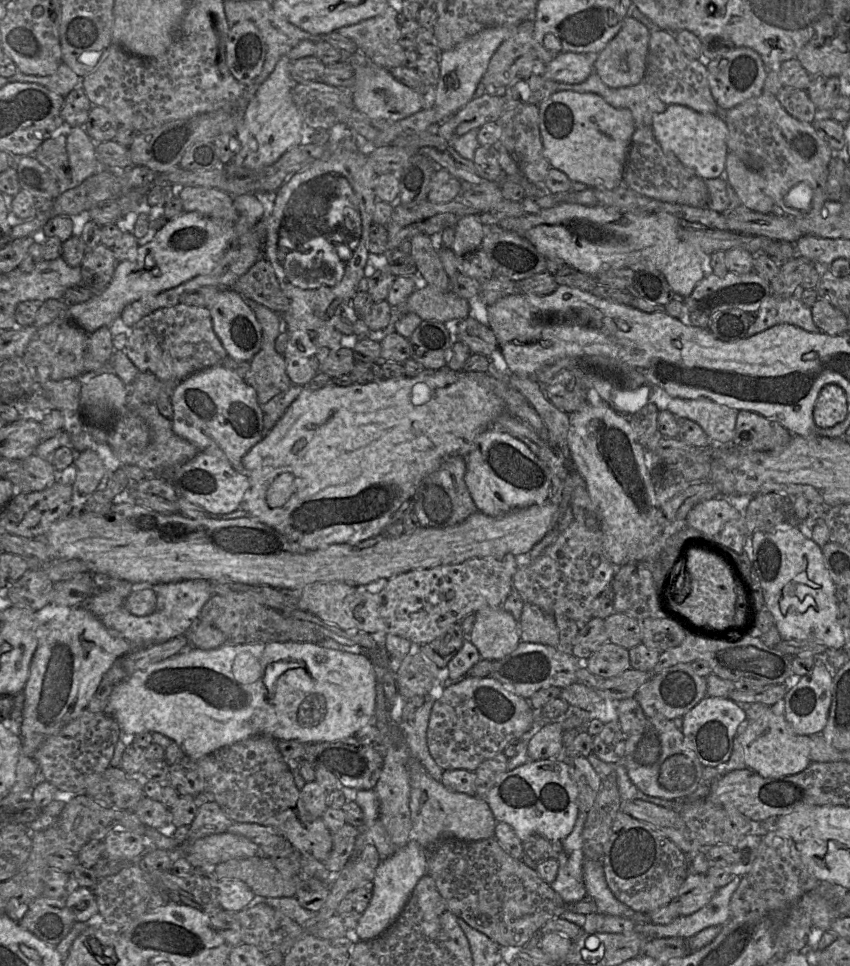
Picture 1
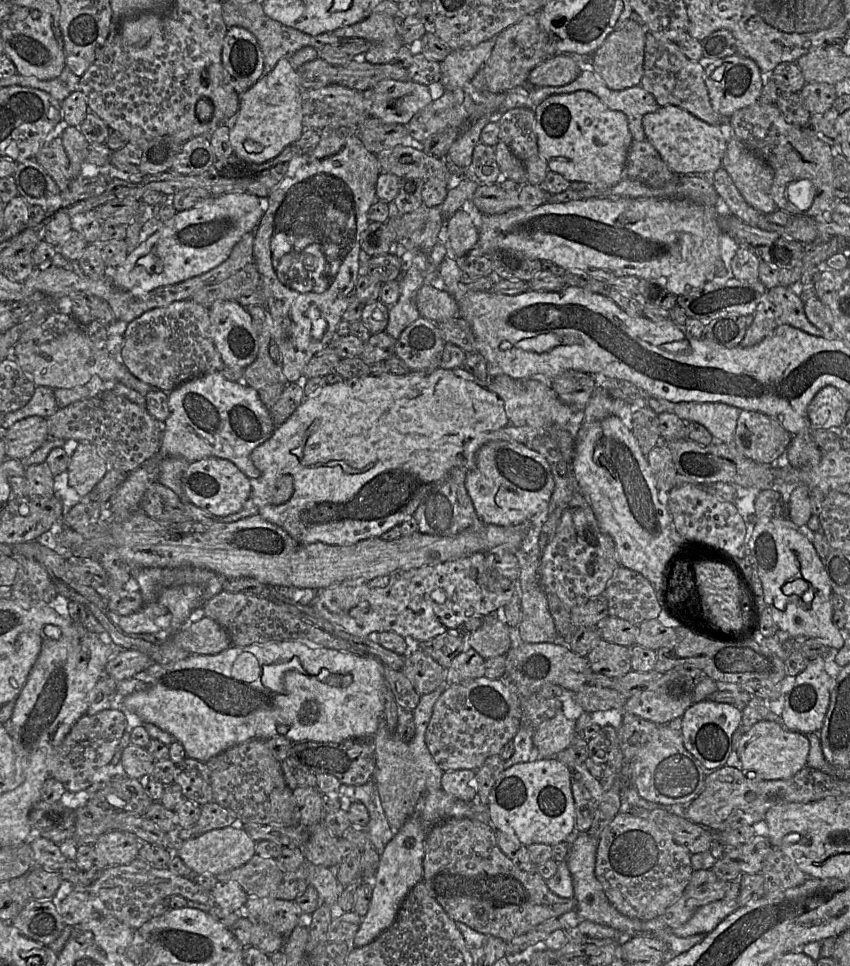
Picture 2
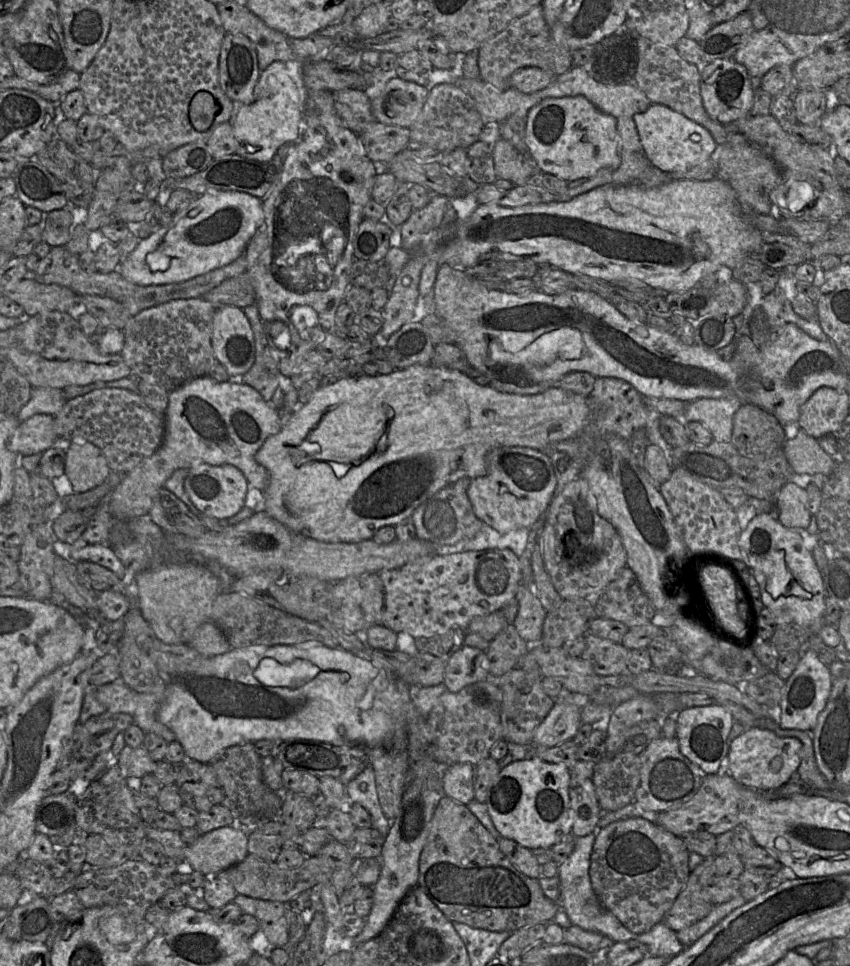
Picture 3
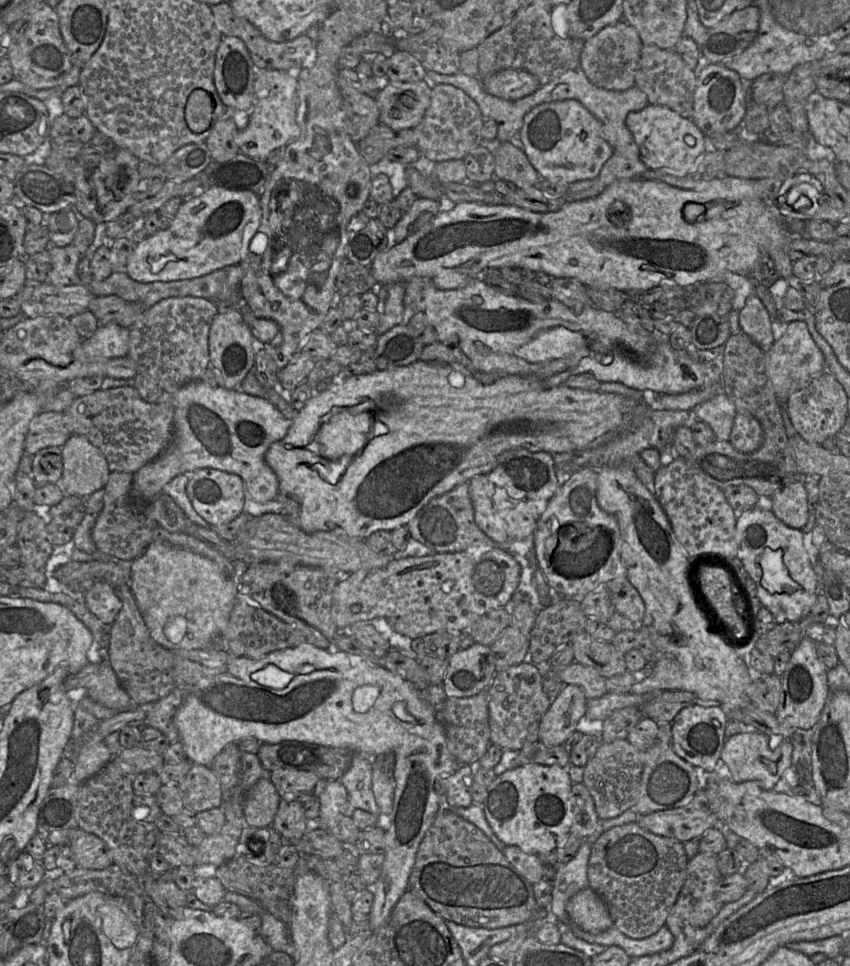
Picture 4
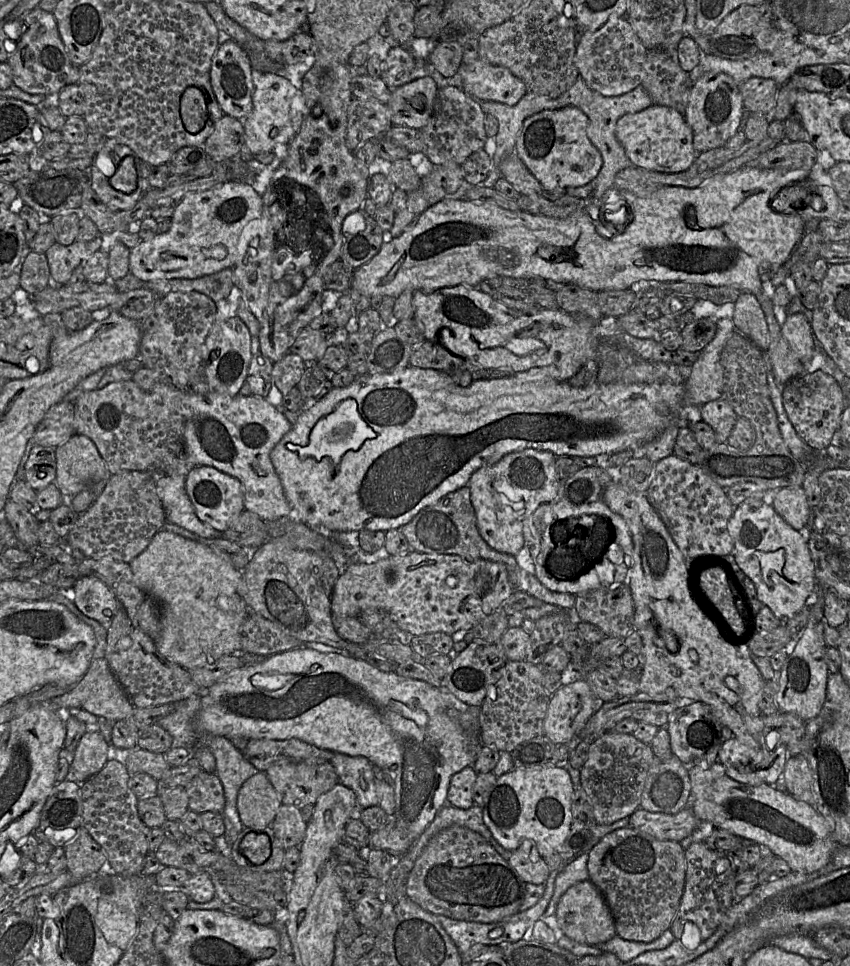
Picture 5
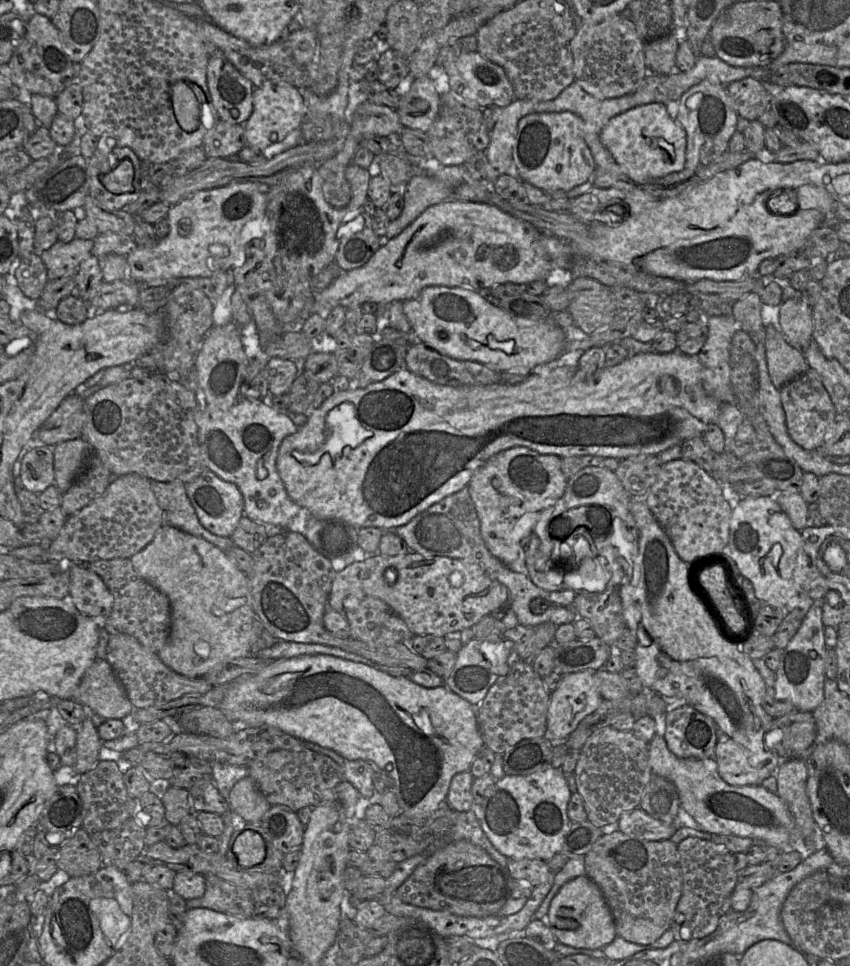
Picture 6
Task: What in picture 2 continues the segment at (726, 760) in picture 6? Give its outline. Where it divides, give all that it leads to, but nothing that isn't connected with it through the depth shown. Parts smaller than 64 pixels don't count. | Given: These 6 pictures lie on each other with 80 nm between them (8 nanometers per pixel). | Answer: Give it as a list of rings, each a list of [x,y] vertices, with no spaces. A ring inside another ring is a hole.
[[[759,721],[741,736],[737,749],[739,767],[747,779],[787,779],[806,766],[809,746],[806,735],[786,729],[780,721]]]

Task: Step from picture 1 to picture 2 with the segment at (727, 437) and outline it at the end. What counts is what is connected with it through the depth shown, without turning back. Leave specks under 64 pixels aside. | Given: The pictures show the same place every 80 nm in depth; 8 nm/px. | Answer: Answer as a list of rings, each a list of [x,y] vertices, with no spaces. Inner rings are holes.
[[[720,402],[673,403],[672,412],[687,422],[704,426],[714,442],[733,443],[740,409]]]

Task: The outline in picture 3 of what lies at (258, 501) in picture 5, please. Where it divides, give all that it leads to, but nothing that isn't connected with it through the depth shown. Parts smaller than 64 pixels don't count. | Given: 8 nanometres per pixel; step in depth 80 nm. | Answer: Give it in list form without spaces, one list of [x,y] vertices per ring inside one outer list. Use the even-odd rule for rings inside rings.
[[[204,376],[190,380],[169,393],[168,408],[165,413],[165,433],[162,444],[150,457],[123,476],[122,481],[110,493],[110,513],[117,520],[131,520],[147,515],[159,492],[171,474],[180,468],[207,463],[211,465],[231,464],[245,476],[250,487],[264,492],[269,482],[269,473],[255,460],[255,454],[266,439],[278,433],[284,418],[279,411],[266,402],[252,387],[238,380],[218,382]]]

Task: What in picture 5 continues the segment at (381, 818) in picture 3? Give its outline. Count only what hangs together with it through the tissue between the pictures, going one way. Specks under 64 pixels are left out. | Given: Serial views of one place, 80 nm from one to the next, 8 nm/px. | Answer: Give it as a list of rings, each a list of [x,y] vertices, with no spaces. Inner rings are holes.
[[[334,753],[330,762],[339,782],[354,791],[360,809],[377,806],[373,764],[365,757]]]

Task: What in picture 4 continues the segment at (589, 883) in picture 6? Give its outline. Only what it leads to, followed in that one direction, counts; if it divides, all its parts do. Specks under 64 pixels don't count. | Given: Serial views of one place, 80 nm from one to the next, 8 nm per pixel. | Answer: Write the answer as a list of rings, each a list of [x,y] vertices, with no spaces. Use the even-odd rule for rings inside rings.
[[[590,886],[569,899],[566,911],[569,919],[586,932],[599,933],[614,925],[606,904]]]

